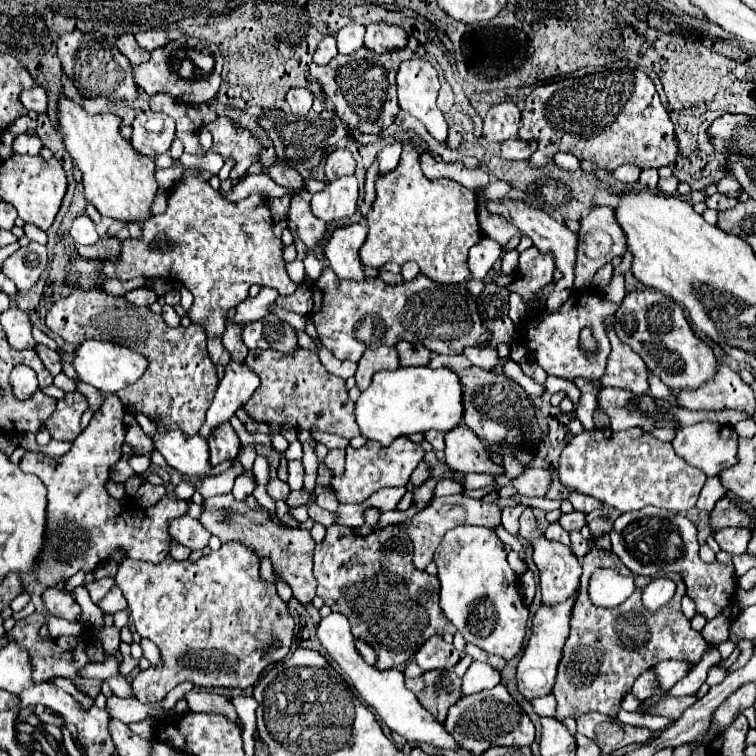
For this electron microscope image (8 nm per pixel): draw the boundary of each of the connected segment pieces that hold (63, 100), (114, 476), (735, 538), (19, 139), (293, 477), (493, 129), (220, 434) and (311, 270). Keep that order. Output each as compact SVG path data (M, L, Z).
M68 96L58 98L58 134L64 140L64 148L82 172L84 194L88 202L96 206L100 214L116 220L148 220L152 216L150 204L158 190L154 178L154 160L140 154L130 140L120 134L122 118L116 114L90 116L76 100Z
M116 462L116 466L112 468L112 474L110 474L110 480L114 480L114 482L126 482L132 474L134 472L128 466L128 462Z
M722 528L716 532L716 542L728 554L744 554L752 532L746 528Z
M27 134L17 135L12 145L14 153L39 155L40 150L43 148L41 140L36 136L30 136Z
M300 460L288 462L288 486L292 490L302 490L302 478L304 478L304 466Z
M512 100L494 104L484 116L484 136L490 142L504 142L516 138L520 128L520 110Z
M230 422L220 424L210 436L208 436L208 448L210 448L210 464L218 466L222 460L236 460L240 450L238 434L232 430Z
M308 254L306 256L306 260L304 260L304 264L306 264L306 274L308 274L308 278L312 280L312 282L316 282L318 278L320 278L320 274L322 274L322 262L314 256L314 254Z

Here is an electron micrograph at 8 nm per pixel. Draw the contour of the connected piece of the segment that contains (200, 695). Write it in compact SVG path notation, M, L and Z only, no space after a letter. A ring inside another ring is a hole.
M192 690L192 692L184 694L184 700L188 702L188 708L192 712L218 712L218 714L228 716L232 722L236 722L236 718L238 718L238 714L234 710L234 704L228 696Z

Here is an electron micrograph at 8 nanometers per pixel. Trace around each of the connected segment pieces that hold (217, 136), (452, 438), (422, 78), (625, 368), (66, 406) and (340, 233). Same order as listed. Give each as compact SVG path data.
M226 116L216 118L206 128L212 132L214 138L212 152L220 154L222 158L236 160L230 178L238 180L242 176L242 166L250 166L258 160L258 152L262 150L262 144L248 130L240 130L238 126L234 126Z
M464 422L444 434L444 444L444 462L452 470L484 472L492 476L498 476L502 472L502 466L498 466L498 470L490 466L490 462L487 462L489 458L486 447L470 428L464 426Z
M412 58L400 64L398 76L396 76L396 88L398 88L398 106L406 112L410 112L416 120L420 120L426 130L438 140L438 142L446 142L448 138L448 126L444 120L444 114L438 110L436 106L436 98L438 98L438 90L440 90L440 82L438 82L438 72L436 68L422 58Z
M608 316L604 320L612 352L608 356L606 374L600 378L600 384L604 386L618 386L628 388L634 394L648 392L648 368L640 360L636 352L632 352L626 344L622 344L614 332L614 318Z
M68 392L62 400L56 402L56 412L46 418L42 424L54 440L72 442L80 434L80 416L88 408L88 400L82 392Z
M348 224L336 228L324 244L324 256L330 268L336 272L338 278L346 280L362 280L364 270L358 258L358 246L366 240L366 226L364 224Z

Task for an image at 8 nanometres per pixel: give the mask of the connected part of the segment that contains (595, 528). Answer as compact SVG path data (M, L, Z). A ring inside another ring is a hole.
M594 518L590 524L590 532L592 532L592 538L596 538L598 534L604 534L612 528L612 520L604 520L604 518Z

